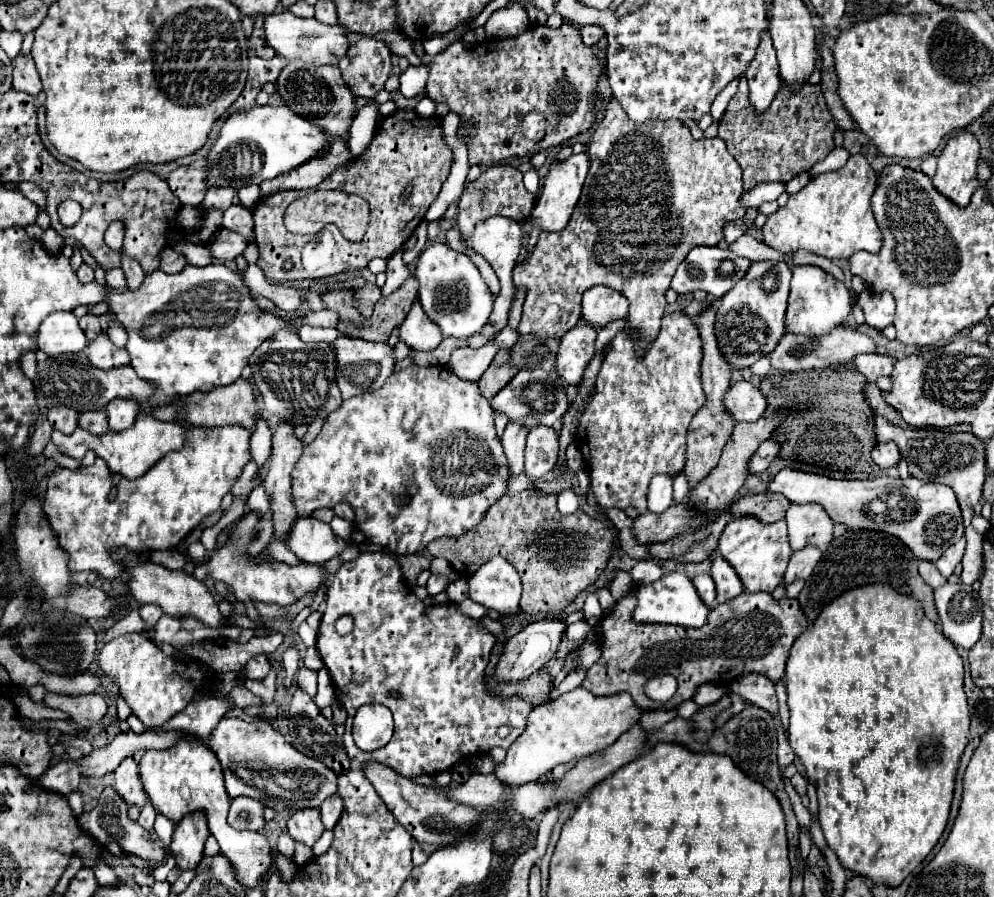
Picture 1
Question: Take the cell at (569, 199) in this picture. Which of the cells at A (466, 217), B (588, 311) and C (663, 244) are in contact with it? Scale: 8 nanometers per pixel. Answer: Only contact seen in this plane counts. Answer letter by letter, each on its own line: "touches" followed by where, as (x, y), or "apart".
A: touches (531, 209)
B: apart
C: touches (579, 197)

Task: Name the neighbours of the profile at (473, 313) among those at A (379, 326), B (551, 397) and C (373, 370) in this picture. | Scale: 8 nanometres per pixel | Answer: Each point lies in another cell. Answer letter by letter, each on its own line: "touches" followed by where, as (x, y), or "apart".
A: touches (418, 286)
B: apart
C: apart

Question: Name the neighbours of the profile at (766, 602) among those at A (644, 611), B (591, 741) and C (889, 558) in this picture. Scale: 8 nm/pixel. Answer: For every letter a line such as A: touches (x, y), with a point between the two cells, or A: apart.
A: touches (663, 623)
B: touches (603, 695)
C: touches (802, 611)

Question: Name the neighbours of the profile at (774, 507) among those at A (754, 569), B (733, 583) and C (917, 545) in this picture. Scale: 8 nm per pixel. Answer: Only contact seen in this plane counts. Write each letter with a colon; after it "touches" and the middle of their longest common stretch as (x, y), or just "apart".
A: touches (757, 518)
B: apart
C: touches (781, 494)

